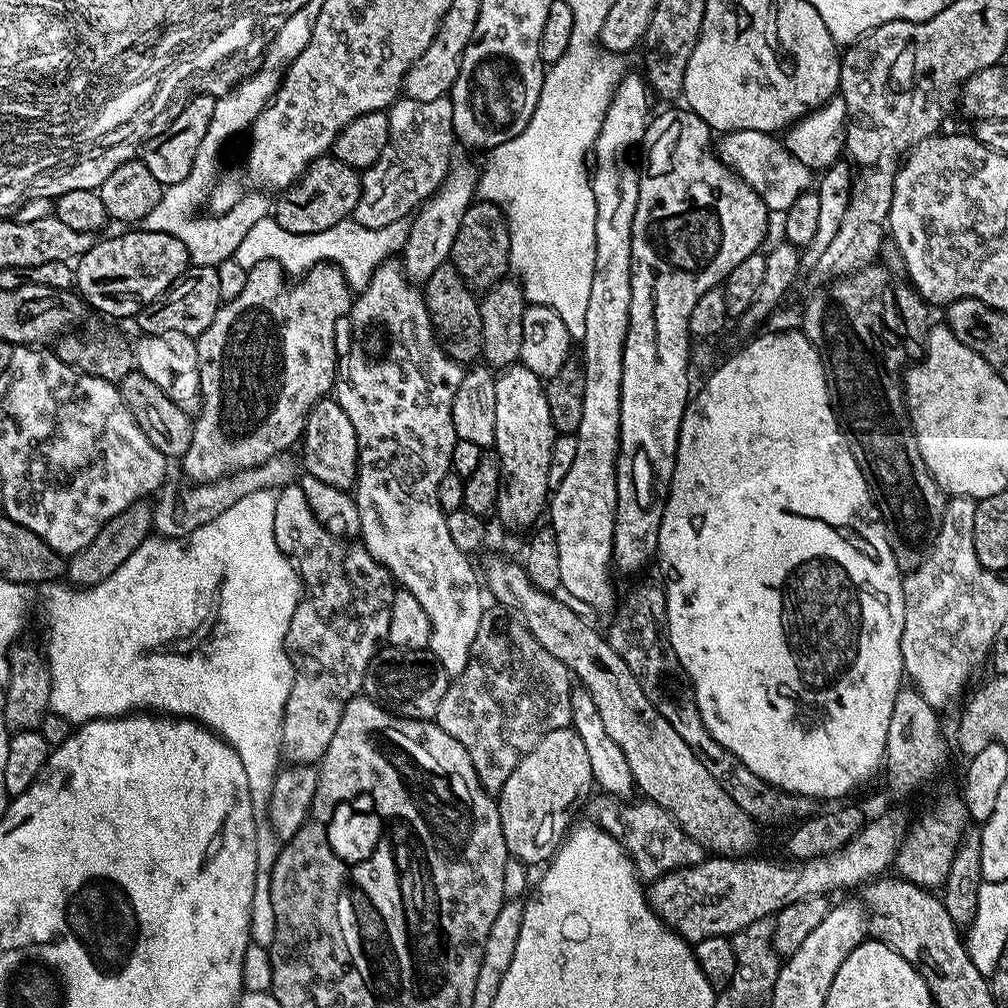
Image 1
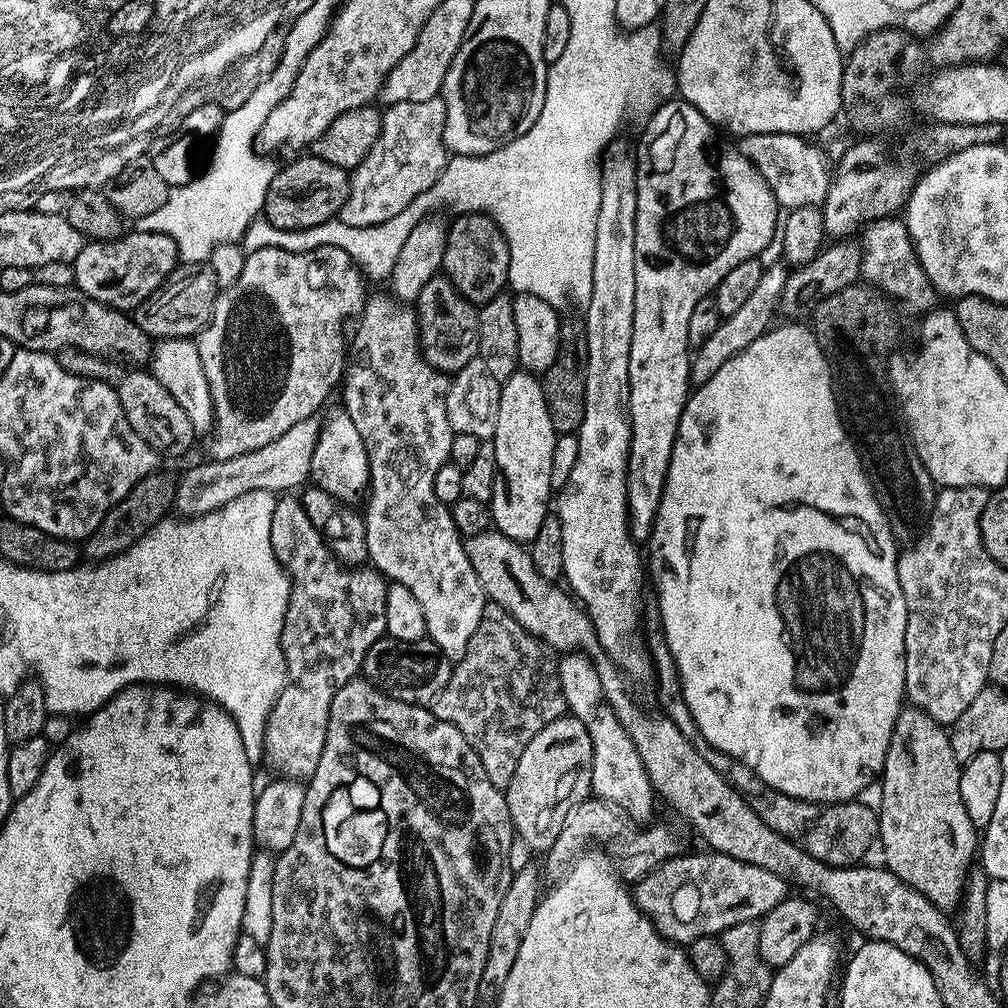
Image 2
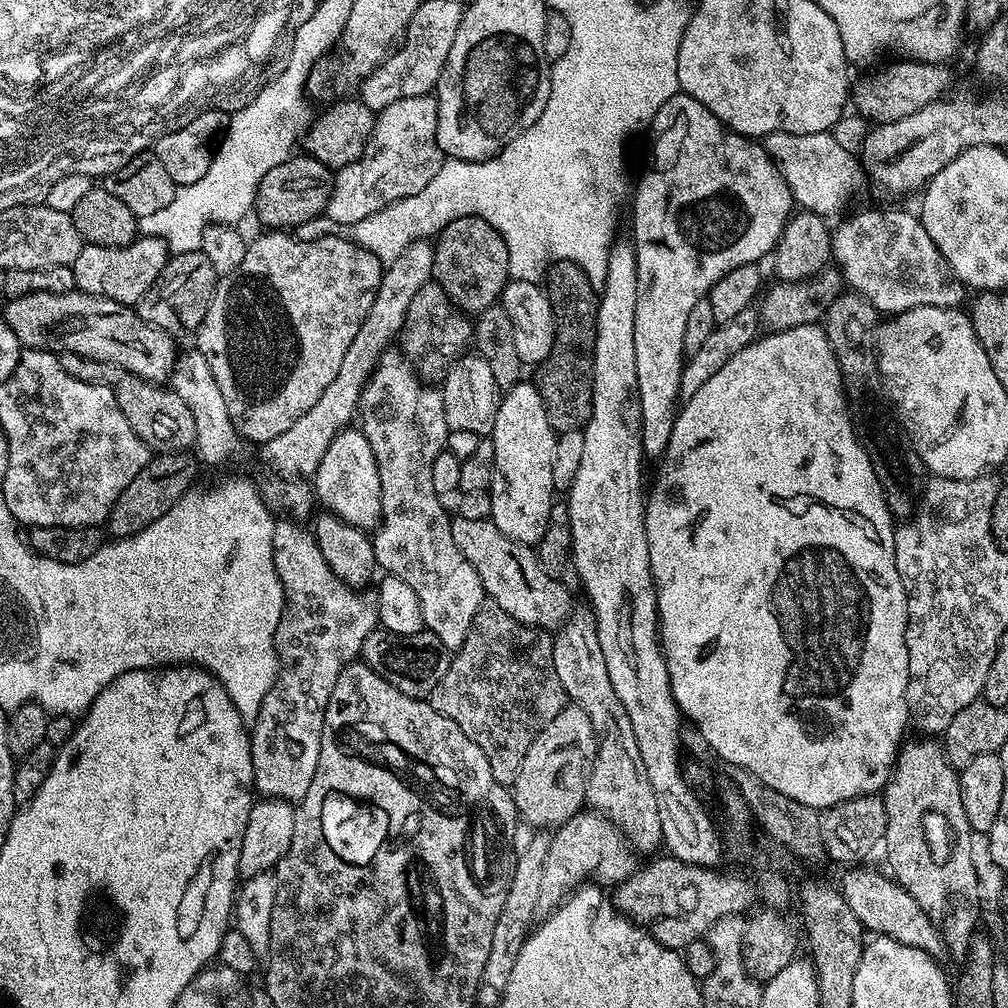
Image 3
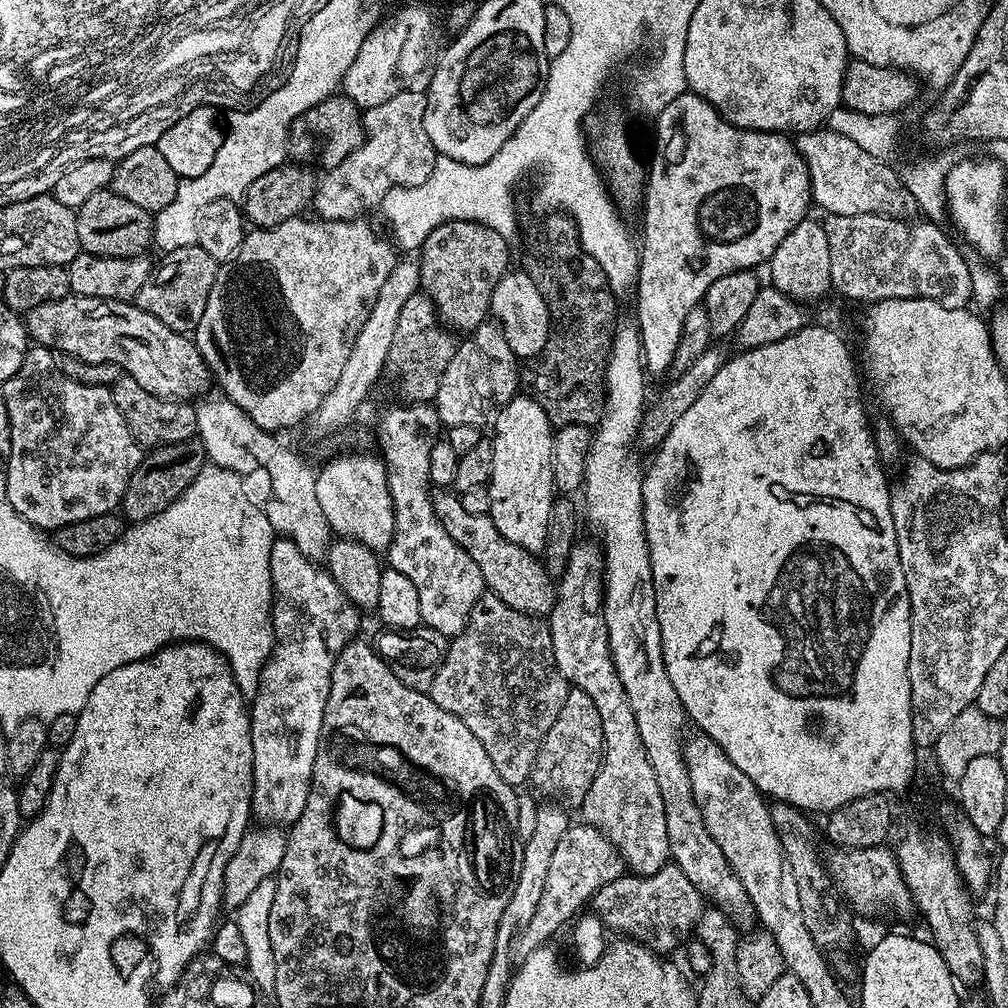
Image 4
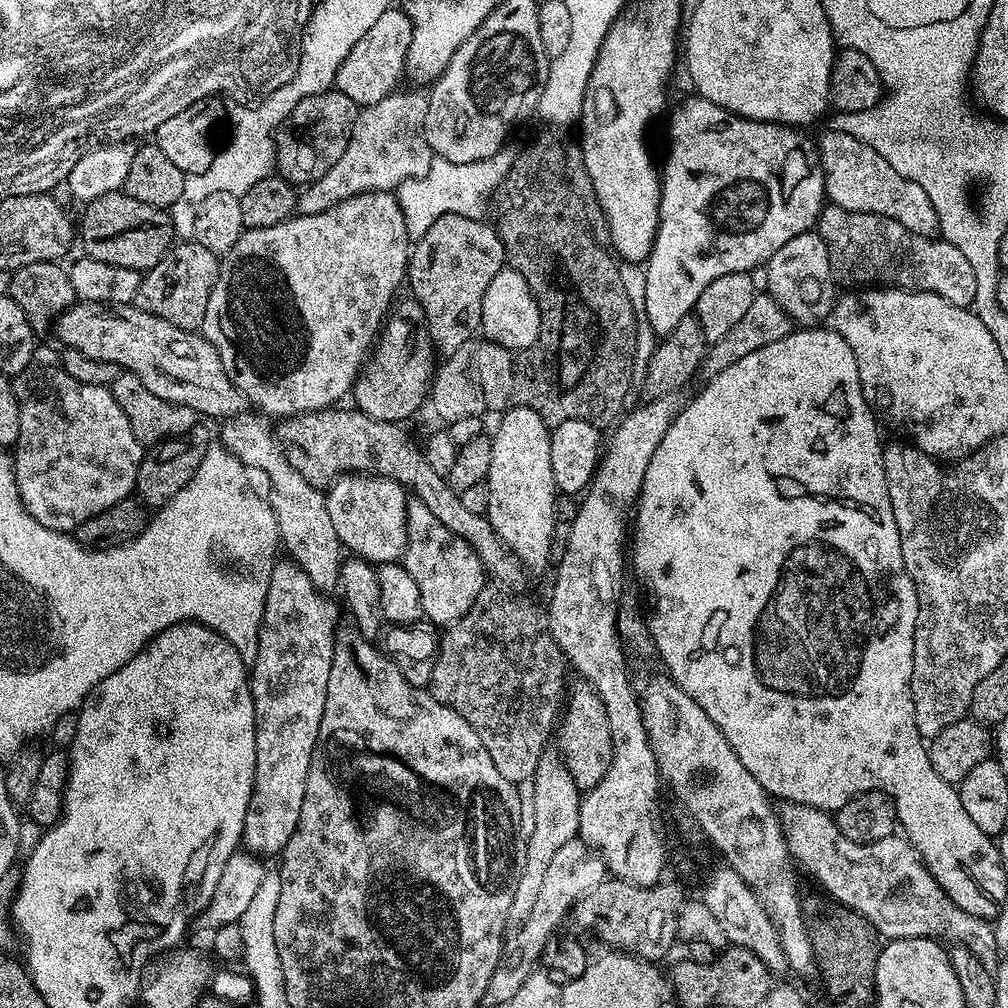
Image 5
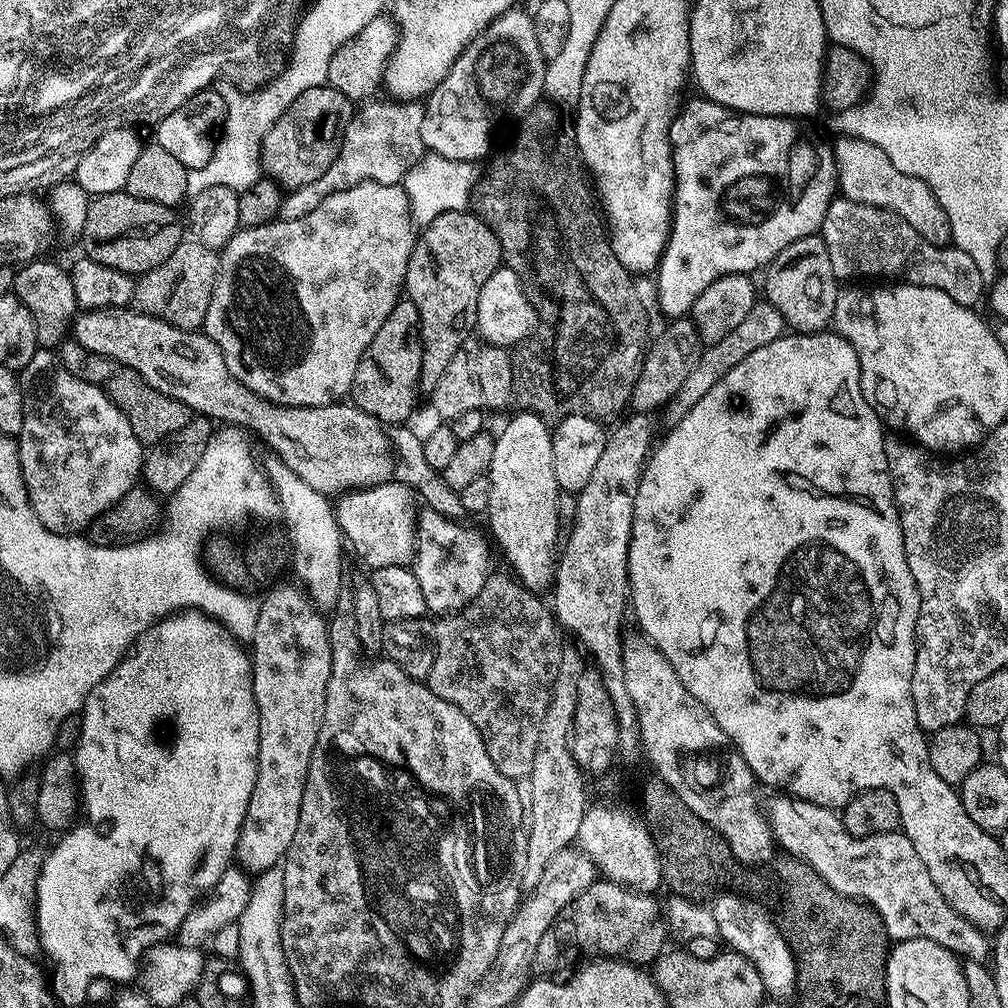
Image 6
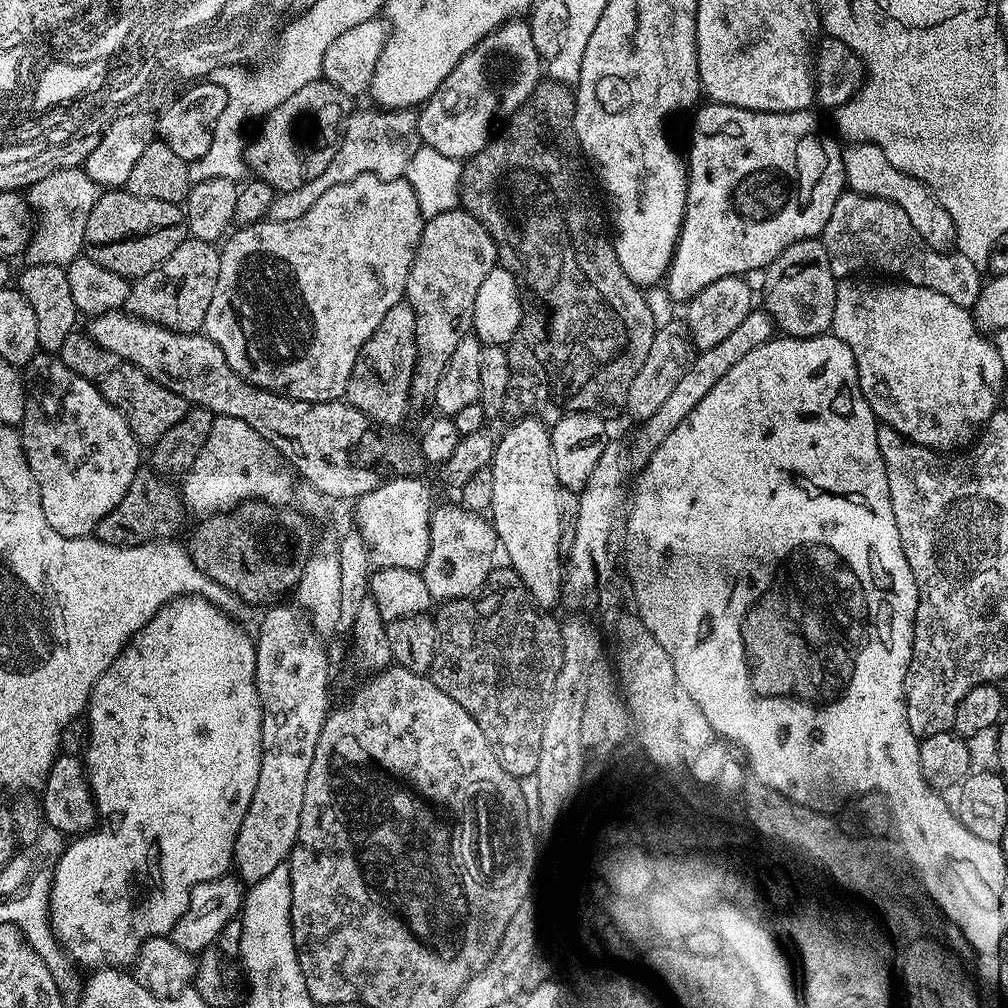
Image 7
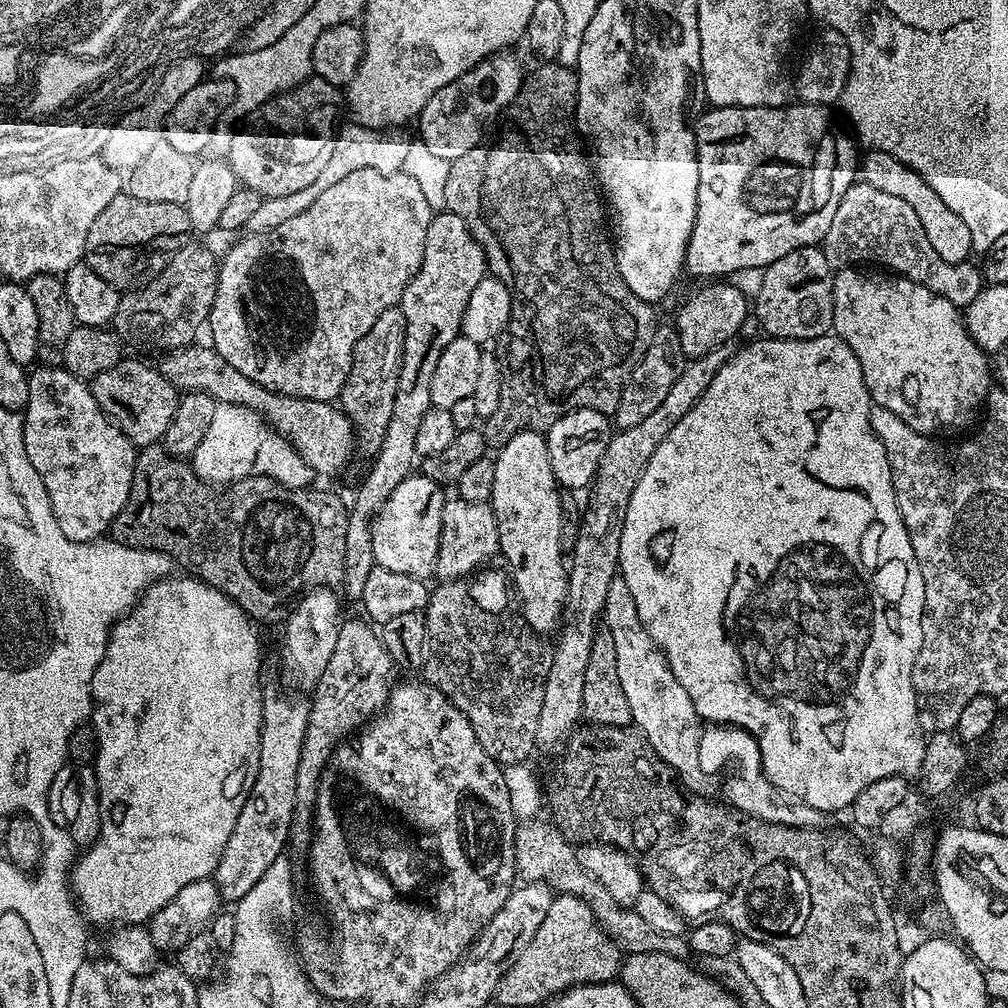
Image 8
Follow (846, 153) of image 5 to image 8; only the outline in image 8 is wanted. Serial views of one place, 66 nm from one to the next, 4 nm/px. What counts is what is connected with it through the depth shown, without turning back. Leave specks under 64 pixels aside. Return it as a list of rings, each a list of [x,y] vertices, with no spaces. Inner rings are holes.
[[[869,151],[867,155],[862,160],[863,183],[875,186],[885,194],[894,194],[894,198],[902,198],[902,202],[906,202],[914,209],[914,214],[918,214],[922,230],[926,230],[926,238],[930,246],[934,246],[934,251],[951,264],[965,263],[973,255],[970,230],[966,222],[962,222],[962,218],[958,218],[958,214],[954,214],[954,210],[950,210],[950,206],[946,206],[946,202],[942,202],[934,190],[930,190],[928,183],[914,169],[898,162],[898,158],[885,152]]]

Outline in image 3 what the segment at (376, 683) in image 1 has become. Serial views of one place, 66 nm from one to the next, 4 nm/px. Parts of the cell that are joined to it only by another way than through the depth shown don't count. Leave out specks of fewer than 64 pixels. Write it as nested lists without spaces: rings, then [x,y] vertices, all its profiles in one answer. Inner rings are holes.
[[[377,630],[371,632],[366,638],[366,642],[360,651],[360,656],[363,663],[368,664],[374,671],[379,672],[381,676],[386,676],[393,686],[398,690],[402,690],[402,694],[421,698],[431,697],[434,686],[438,686],[438,682],[444,677],[452,661],[450,649],[442,646],[440,648],[440,658],[438,658],[436,650],[438,650],[438,642],[442,641],[440,639],[434,640],[434,633],[427,630],[422,631],[422,638],[420,638],[420,632],[404,636],[404,642],[410,642],[410,648],[408,648],[408,644],[396,646],[396,634],[393,632]],[[386,638],[388,638],[388,656],[384,658]],[[430,640],[432,640],[432,646],[430,646]]]

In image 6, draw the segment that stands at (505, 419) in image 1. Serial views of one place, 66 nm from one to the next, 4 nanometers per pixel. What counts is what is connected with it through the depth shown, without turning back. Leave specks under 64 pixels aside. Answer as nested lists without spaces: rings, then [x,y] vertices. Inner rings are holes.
[[[527,410],[517,416],[496,436],[492,461],[488,467],[490,506],[486,513],[492,536],[500,543],[506,559],[528,588],[544,588],[553,583],[554,561],[558,556],[556,531],[556,479],[549,425],[541,416]]]

